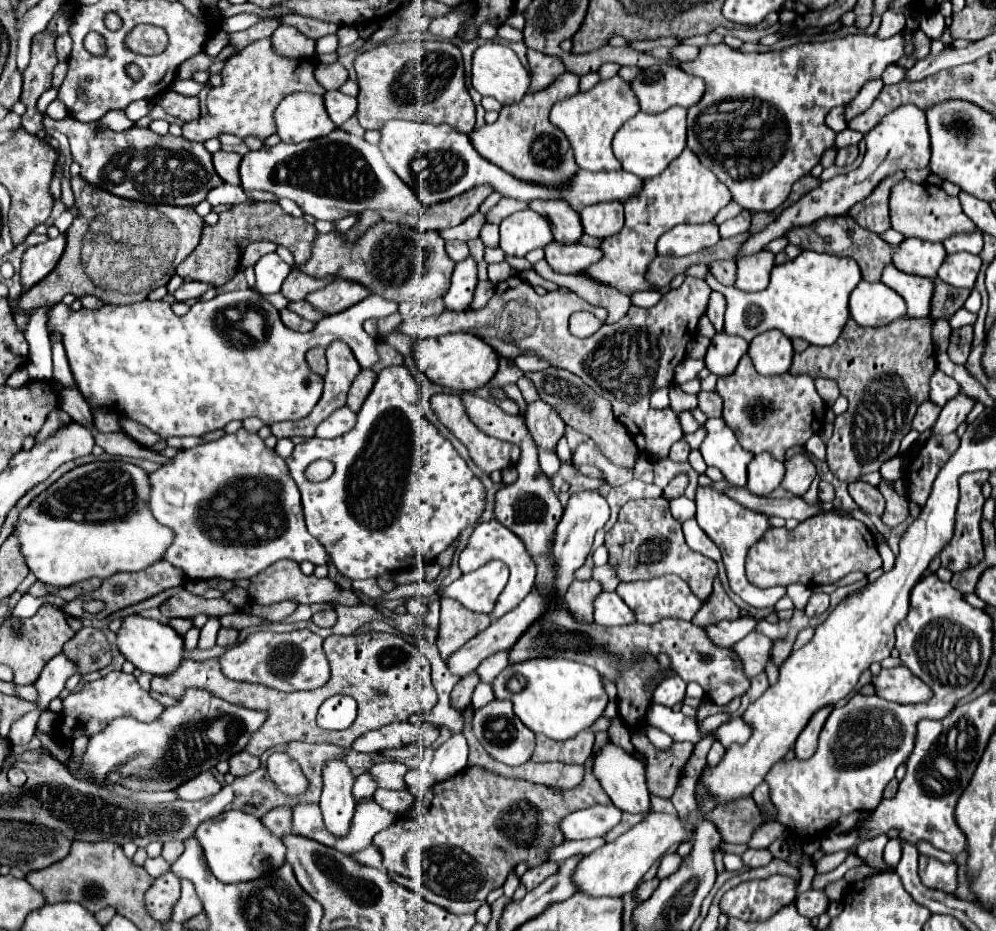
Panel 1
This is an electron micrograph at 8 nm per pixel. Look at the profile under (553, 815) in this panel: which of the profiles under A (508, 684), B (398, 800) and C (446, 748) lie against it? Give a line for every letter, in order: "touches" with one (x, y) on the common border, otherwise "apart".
A: touches (561, 740)
B: touches (408, 810)
C: touches (452, 776)

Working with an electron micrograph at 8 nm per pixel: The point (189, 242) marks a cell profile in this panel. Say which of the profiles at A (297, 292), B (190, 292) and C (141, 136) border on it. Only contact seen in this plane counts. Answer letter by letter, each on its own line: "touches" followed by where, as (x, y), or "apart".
A: apart
B: apart
C: touches (175, 205)

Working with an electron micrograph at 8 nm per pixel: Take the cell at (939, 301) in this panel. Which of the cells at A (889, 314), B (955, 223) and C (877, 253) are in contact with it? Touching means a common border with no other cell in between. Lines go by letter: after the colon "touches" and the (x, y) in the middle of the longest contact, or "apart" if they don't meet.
A: apart
B: apart
C: apart

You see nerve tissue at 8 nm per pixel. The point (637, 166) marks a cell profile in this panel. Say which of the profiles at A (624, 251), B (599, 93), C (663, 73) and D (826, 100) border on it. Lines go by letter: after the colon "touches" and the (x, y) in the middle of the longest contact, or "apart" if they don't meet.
A: touches (666, 166)
B: touches (613, 139)
C: touches (664, 110)
D: touches (686, 128)

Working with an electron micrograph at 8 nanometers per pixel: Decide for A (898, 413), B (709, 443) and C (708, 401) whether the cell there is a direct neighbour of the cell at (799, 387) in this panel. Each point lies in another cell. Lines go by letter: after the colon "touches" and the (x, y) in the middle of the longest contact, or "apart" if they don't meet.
A: touches (801, 374)
B: touches (737, 438)
C: touches (721, 400)

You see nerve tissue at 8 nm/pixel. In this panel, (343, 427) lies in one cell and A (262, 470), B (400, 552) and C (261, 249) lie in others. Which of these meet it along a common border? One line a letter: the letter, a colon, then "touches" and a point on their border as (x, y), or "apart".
A: apart
B: touches (338, 436)
C: apart

